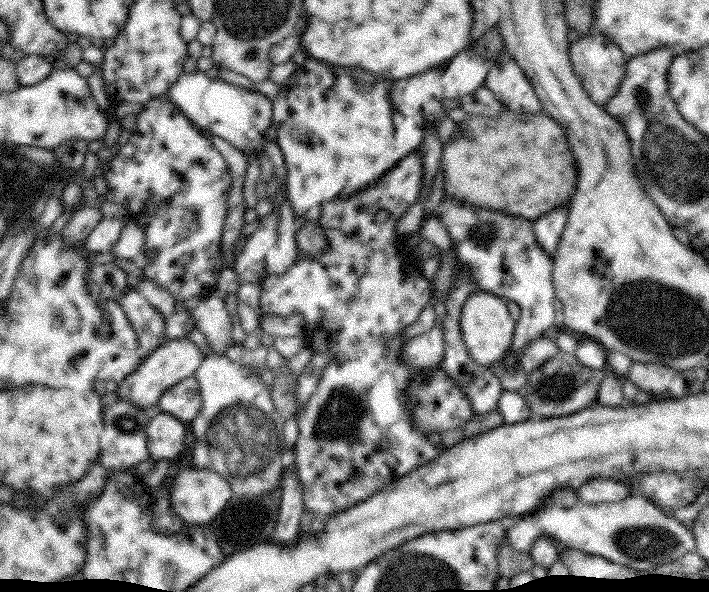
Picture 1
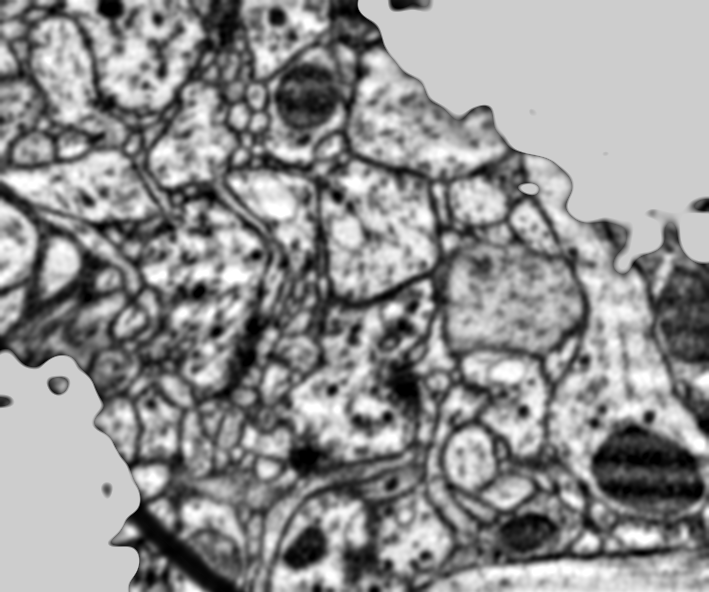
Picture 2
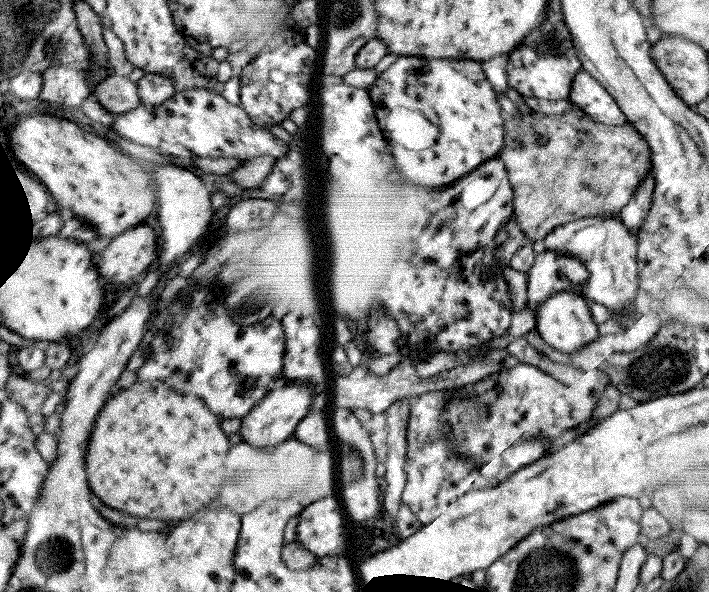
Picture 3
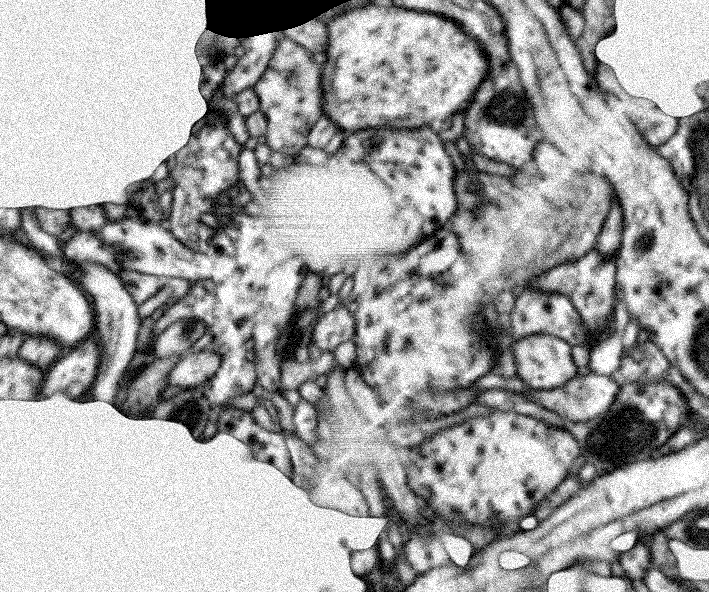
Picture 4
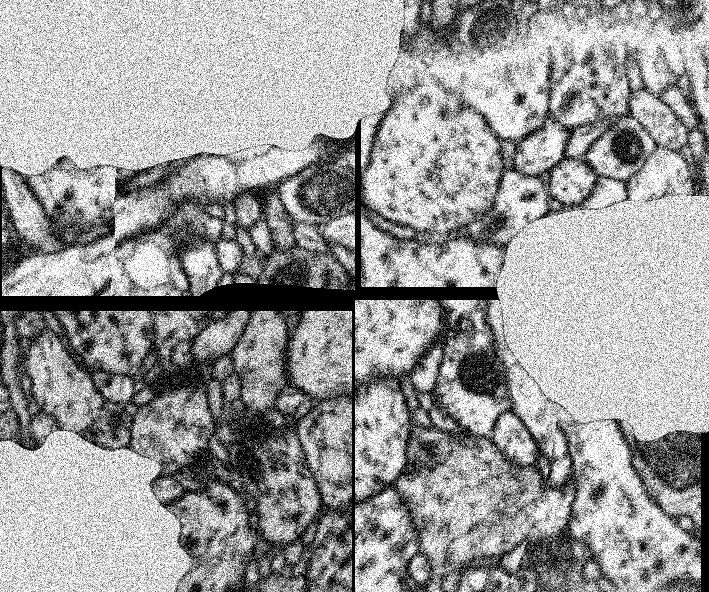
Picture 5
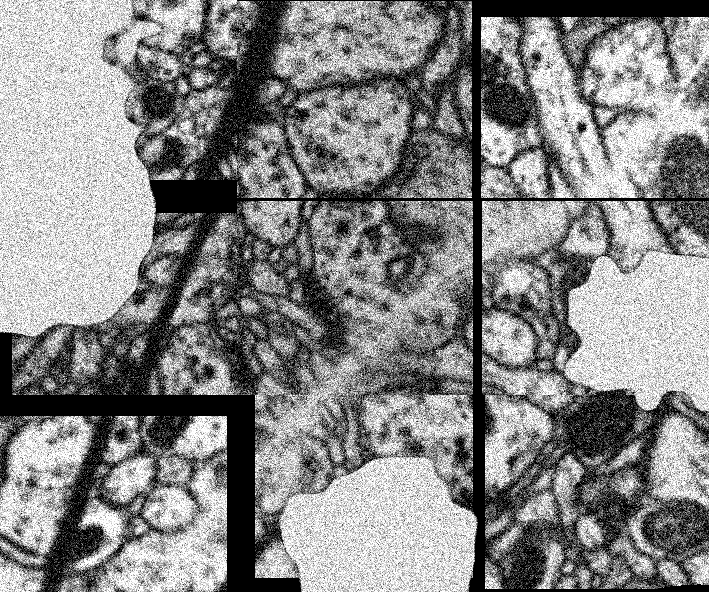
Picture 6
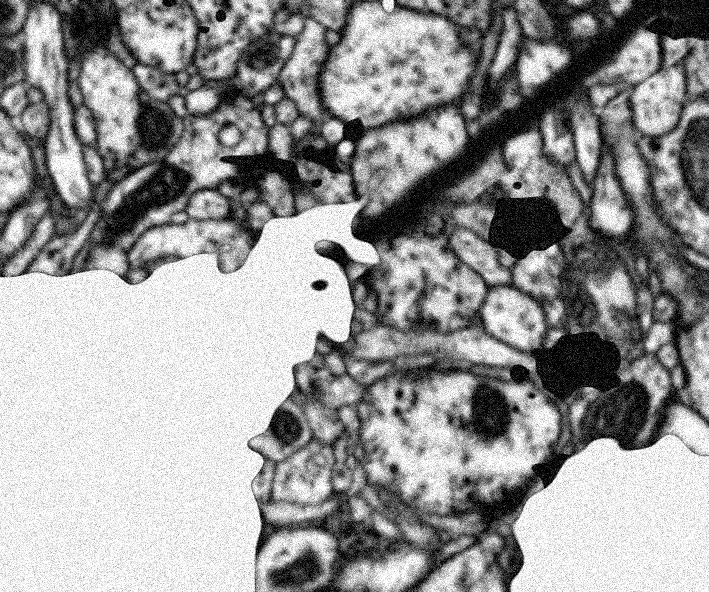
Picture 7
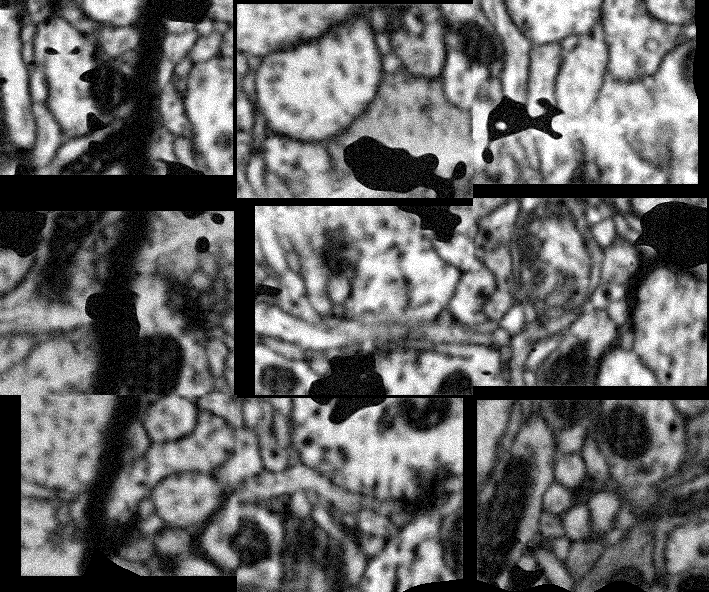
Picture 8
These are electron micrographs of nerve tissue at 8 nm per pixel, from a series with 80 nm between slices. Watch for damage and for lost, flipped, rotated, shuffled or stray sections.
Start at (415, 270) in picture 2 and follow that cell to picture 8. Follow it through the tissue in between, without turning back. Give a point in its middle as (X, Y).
(308, 94)

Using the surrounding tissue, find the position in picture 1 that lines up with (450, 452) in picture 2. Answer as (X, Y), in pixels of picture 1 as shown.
(460, 317)

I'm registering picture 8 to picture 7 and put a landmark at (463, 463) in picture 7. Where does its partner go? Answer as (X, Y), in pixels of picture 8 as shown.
(402, 443)

